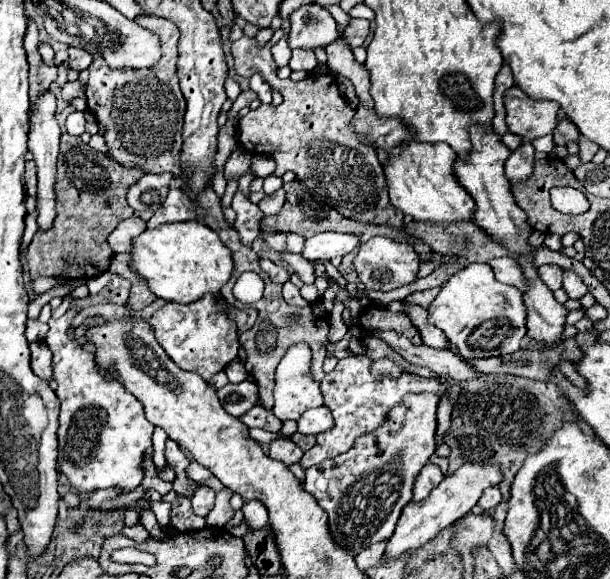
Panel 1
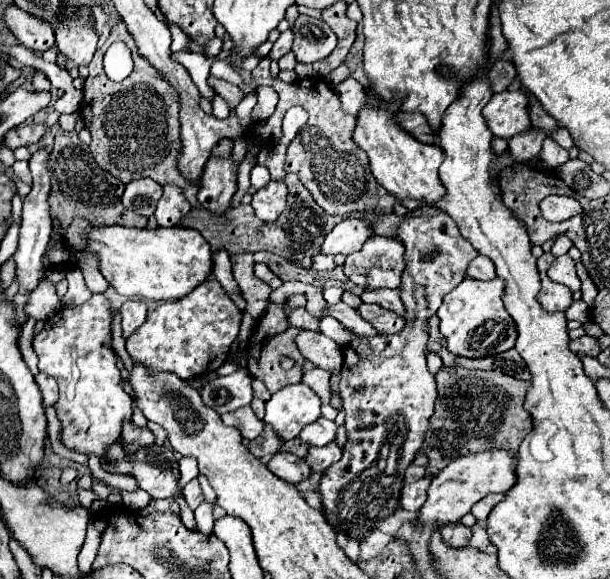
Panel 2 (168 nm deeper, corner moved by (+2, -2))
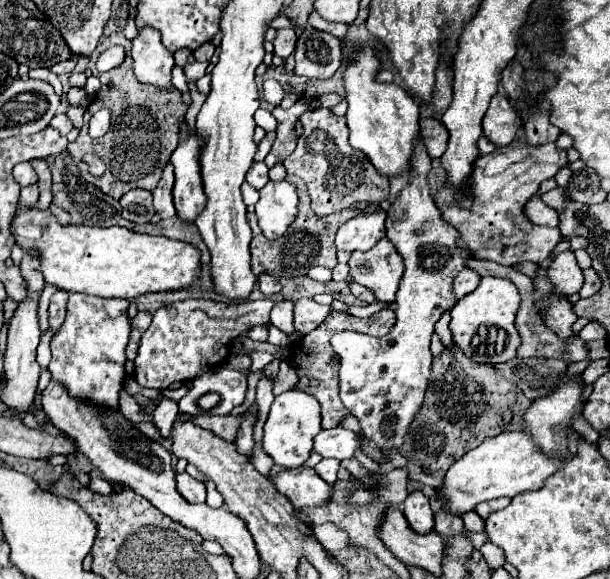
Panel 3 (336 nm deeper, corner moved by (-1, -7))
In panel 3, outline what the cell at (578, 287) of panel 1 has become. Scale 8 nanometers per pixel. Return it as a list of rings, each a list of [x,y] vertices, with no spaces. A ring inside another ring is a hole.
[[[564,251],[564,253],[558,253],[550,267],[548,267],[548,277],[550,281],[558,287],[558,291],[562,295],[572,295],[572,293],[578,293],[582,283],[584,283],[584,277],[582,277],[582,269],[578,267],[576,263],[576,257],[572,251]]]

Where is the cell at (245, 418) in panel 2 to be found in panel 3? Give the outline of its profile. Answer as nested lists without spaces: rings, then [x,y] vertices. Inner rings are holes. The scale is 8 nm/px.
[[[198,415],[198,417],[192,417],[190,421],[196,423],[198,427],[214,433],[216,437],[224,439],[224,441],[234,441],[236,433],[238,433],[238,427],[240,427],[240,415],[232,417],[232,415],[226,415],[226,417],[212,417],[212,415]]]

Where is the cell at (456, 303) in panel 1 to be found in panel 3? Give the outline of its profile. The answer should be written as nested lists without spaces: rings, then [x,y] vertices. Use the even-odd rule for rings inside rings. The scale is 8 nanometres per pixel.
[[[482,277],[478,289],[454,305],[450,321],[452,337],[464,351],[464,355],[476,363],[506,363],[516,357],[516,349],[520,347],[520,335],[514,327],[518,307],[520,293],[512,281],[498,277]]]

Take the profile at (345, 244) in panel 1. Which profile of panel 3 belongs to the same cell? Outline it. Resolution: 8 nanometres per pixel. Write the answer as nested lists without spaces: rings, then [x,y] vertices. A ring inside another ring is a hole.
[[[384,211],[360,213],[346,221],[336,235],[336,247],[342,251],[368,251],[384,237]]]

